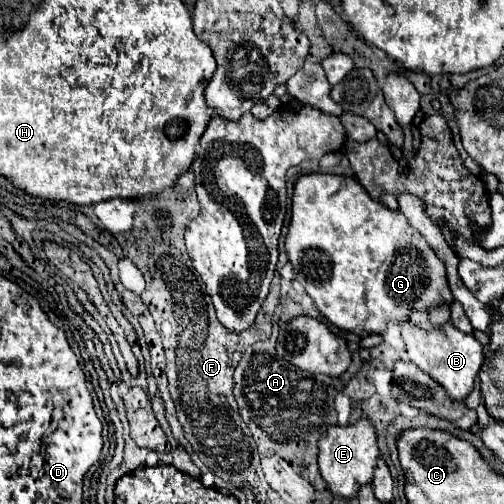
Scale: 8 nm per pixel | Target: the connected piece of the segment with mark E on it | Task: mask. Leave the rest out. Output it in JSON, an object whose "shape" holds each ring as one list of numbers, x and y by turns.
{"shape":[[358,420,356,424,346,428,330,426,326,436,320,438,318,448,320,448,318,468,334,496,354,498,364,484,372,482,372,474,378,460,378,446,376,446,376,434,370,420]]}

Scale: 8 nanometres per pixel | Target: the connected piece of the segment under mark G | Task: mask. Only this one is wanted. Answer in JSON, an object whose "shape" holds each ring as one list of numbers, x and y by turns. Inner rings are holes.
{"shape":[[304,174,298,178,296,186,294,186,294,196,292,196,292,218,290,218,290,226,288,226,288,236,286,236,286,252,288,252,288,260,294,268,296,280,300,284,304,284,306,294,314,300,314,304,318,306,318,310,338,328,348,330,348,332,364,332,364,334,384,334,388,328,388,322,408,322,412,308,420,308,420,310,430,310,434,306,450,306,454,302,454,296,450,292,448,286,448,278,446,278,446,266,444,262,436,256,436,252,430,248,430,244,426,242,426,238,414,230,406,216,400,210,390,210,388,206,372,200,368,196,368,192,354,180,348,176,330,176,330,174]]}

